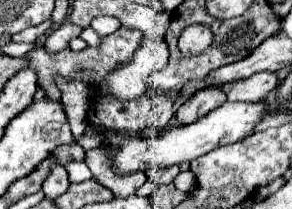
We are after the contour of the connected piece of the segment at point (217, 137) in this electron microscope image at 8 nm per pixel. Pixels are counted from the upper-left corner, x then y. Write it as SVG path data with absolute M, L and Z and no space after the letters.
M226 101L200 121L194 121L190 125L178 125L172 131L164 133L162 137L144 137L144 139L130 139L122 141L122 145L116 147L116 153L112 157L114 169L118 173L134 173L138 169L146 171L150 167L168 167L168 165L180 165L180 163L190 163L202 155L206 155L212 149L218 149L222 145L238 143L244 137L250 137L254 129L260 125L260 121L266 115L266 107L262 101L256 103L246 103L246 101Z

